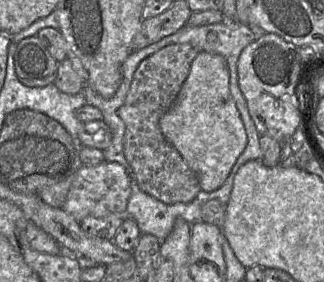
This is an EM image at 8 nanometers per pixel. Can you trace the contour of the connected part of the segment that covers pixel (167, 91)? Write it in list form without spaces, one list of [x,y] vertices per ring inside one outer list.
[[[188,43],[170,44],[145,58],[136,70],[120,116],[126,126],[124,154],[139,188],[166,204],[189,203],[201,187],[180,153],[165,139],[159,121],[175,101],[186,80],[198,48]]]

